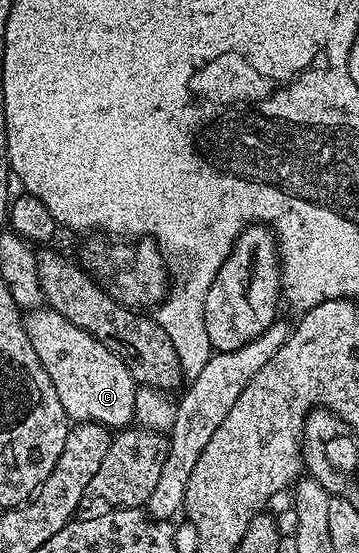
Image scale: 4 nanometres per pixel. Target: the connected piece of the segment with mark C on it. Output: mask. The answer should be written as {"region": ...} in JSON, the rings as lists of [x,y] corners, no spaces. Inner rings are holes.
{"region":[[[50,307],[30,310],[25,324],[37,359],[41,359],[53,387],[57,387],[57,399],[61,399],[61,407],[65,407],[68,422],[105,425],[118,431],[135,421],[135,380],[129,367],[109,351],[104,341],[93,339],[89,331],[77,327],[77,323],[69,323],[65,315]]]}

